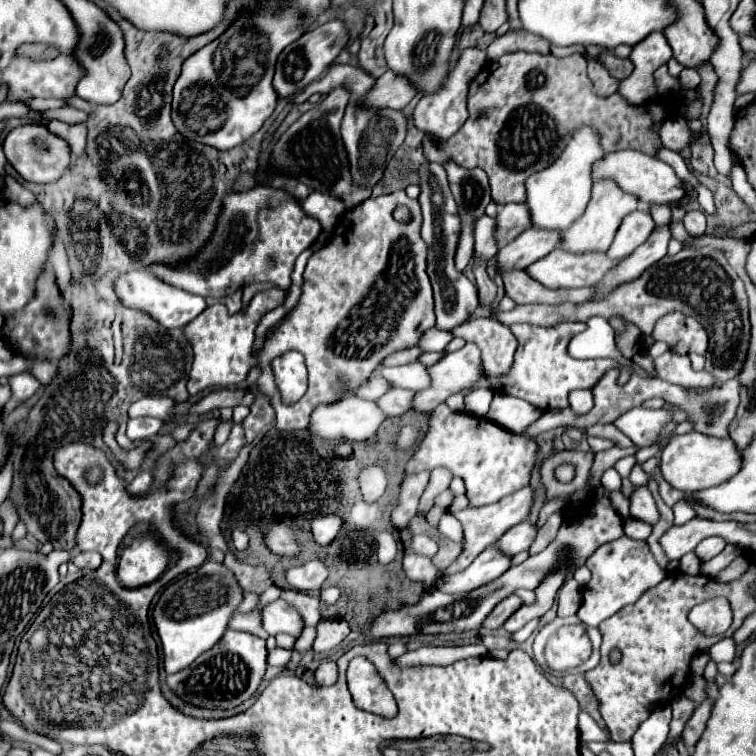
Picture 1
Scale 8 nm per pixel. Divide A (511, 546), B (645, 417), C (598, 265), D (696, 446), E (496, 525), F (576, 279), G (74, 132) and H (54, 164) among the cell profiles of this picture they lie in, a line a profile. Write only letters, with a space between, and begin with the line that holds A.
A
B
C F
D
E
G
H

